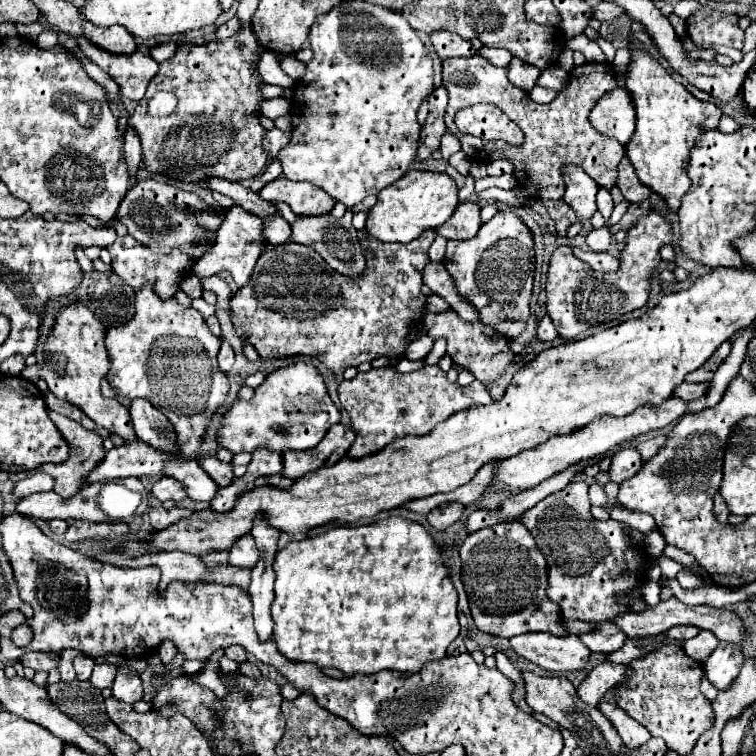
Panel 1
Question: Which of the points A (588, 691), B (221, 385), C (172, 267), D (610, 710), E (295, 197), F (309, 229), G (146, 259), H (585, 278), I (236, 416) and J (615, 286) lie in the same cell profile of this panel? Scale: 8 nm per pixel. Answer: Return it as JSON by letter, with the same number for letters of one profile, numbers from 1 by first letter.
{"A":1,"B":2,"C":3,"D":4,"E":5,"F":6,"G":3,"H":7,"I":8,"J":7}

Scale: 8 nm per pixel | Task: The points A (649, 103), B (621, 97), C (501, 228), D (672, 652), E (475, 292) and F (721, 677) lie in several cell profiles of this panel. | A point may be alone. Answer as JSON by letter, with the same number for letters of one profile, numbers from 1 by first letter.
{"A":1,"B":2,"C":3,"D":4,"E":3,"F":5}

